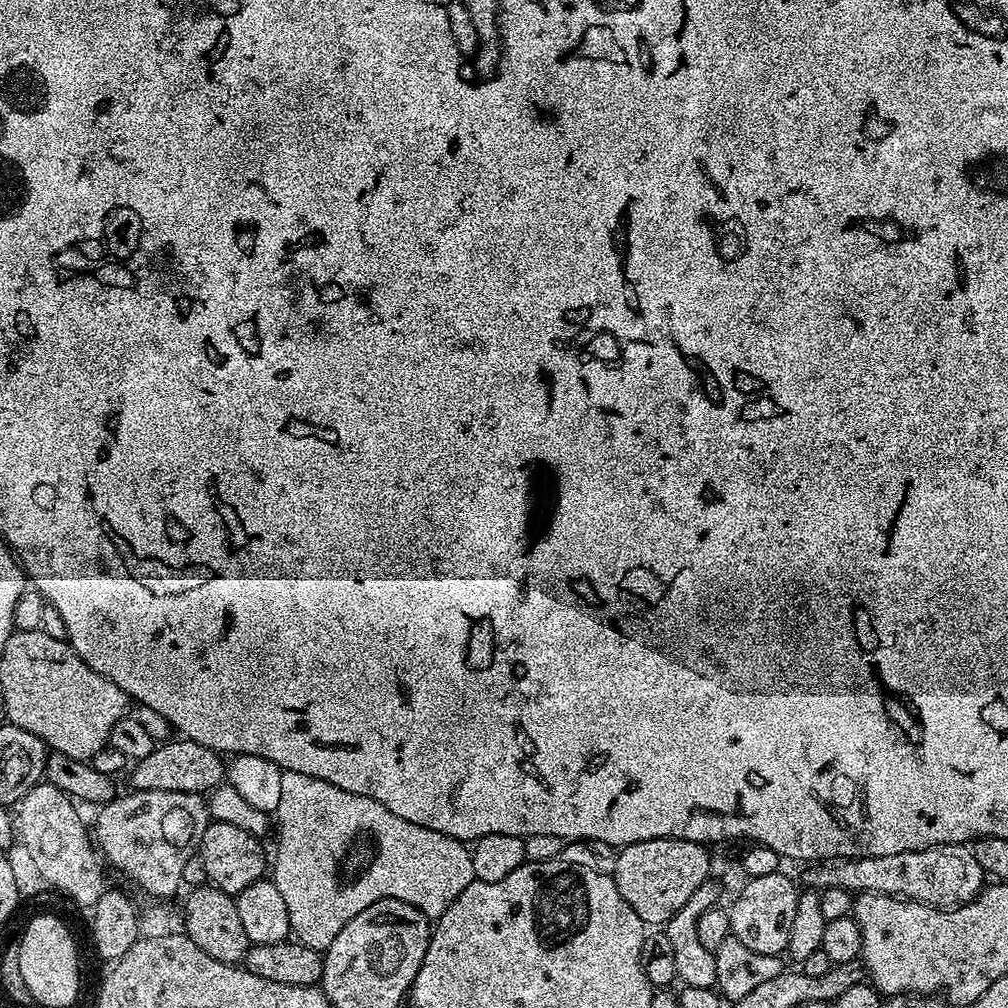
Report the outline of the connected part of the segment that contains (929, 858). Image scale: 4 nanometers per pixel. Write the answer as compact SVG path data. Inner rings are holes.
M939 844L922 851L902 854L849 858L839 856L805 865L799 883L808 890L845 888L851 892L876 892L901 899L916 900L929 907L952 910L975 900L986 884L986 877L969 845Z

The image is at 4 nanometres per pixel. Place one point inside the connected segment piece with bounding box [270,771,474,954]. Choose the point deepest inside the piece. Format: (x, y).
(318, 820)

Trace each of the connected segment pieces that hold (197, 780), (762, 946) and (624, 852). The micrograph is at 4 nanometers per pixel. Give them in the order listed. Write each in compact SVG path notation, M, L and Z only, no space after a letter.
M175 738L157 743L146 758L131 765L131 787L138 792L146 790L174 790L175 792L198 792L207 794L226 780L226 760L223 755L193 740Z
M779 871L766 874L763 878L749 879L748 885L737 894L736 901L727 909L731 935L754 950L754 954L780 956L787 949L800 892L797 881L784 875L783 871Z
M670 838L625 844L616 854L614 879L622 898L630 902L634 914L638 914L643 924L663 926L686 906L686 902L690 902L690 894L709 879L712 860L708 852L705 845Z

